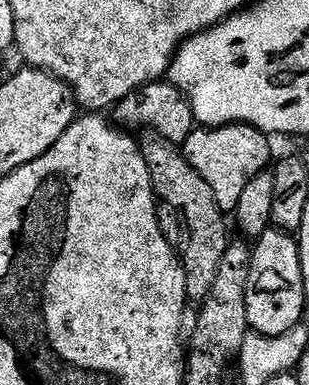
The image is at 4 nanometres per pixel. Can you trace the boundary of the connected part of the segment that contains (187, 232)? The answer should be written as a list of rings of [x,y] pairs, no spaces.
[[[147,137],[147,140],[142,140],[141,146],[145,165],[149,165],[149,177],[155,190],[156,200],[164,208],[167,206],[171,210],[172,223],[171,231],[169,227],[169,238],[177,248],[179,264],[185,273],[185,289],[188,300],[195,305],[202,304],[203,300],[209,297],[209,289],[213,289],[217,268],[221,266],[221,257],[225,257],[225,249],[229,242],[227,223],[223,220],[226,219],[225,212],[217,205],[217,197],[213,197],[213,189],[209,189],[209,185],[203,180],[201,173],[197,173],[197,169],[193,169],[193,165],[189,165],[189,161],[176,144],[165,143],[158,137]]]

